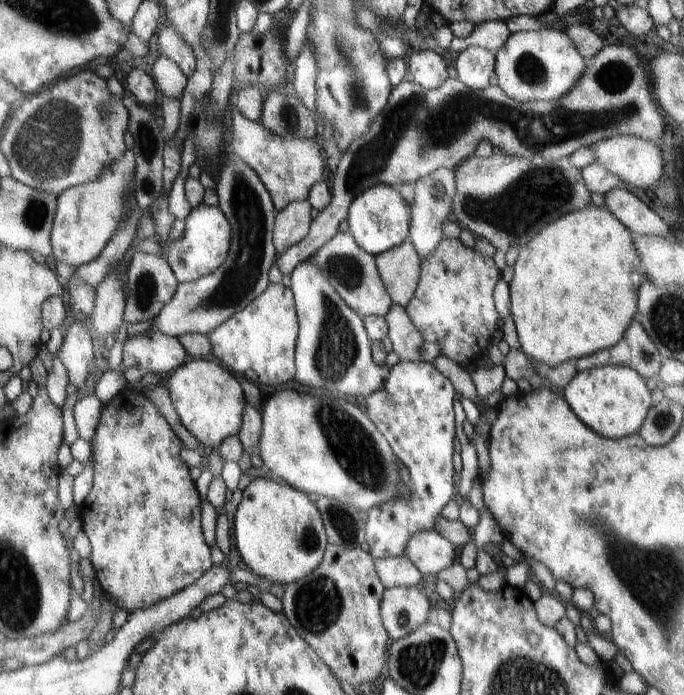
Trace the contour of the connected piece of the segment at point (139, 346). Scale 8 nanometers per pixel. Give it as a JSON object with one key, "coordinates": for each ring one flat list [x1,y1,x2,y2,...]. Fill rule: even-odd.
{"coordinates":[[161,331,127,335,122,350,122,370,135,365,143,373,158,375,176,371,189,355,177,337]]}

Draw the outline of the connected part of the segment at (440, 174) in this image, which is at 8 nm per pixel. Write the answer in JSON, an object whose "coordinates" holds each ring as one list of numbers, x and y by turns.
{"coordinates":[[441,167,414,183,416,188,415,202,412,204,412,219,410,222,410,239,420,253,421,260,434,253,443,238,443,222,449,218,452,211,452,202,458,191,457,175,454,169]]}

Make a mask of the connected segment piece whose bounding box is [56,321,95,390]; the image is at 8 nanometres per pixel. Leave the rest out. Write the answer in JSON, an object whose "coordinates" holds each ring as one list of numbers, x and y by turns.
{"coordinates":[[81,321,72,324,67,328,66,337,56,354,67,367,70,384,79,390,84,388,89,376,89,366,95,360,95,349,91,338]]}

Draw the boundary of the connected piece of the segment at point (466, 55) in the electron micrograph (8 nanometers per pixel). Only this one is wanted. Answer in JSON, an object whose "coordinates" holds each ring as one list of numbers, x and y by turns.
{"coordinates":[[475,45,467,47,458,56,455,64,457,78,473,90,483,90,489,86,494,75,494,52]]}

